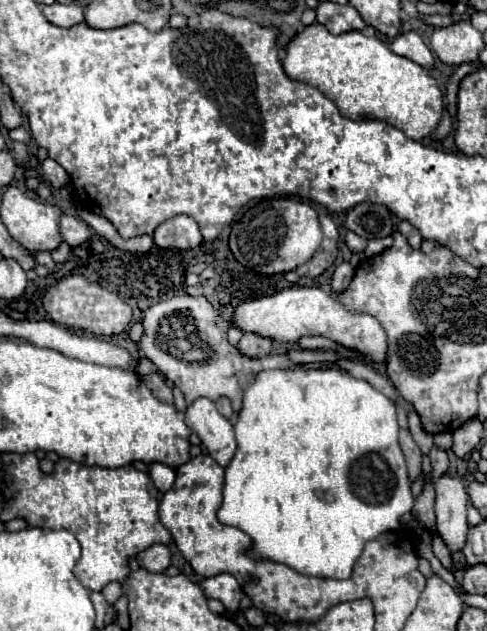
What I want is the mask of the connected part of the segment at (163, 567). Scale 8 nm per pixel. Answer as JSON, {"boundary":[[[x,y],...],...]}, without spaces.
{"boundary":[[[153,545],[137,555],[137,563],[151,573],[165,573],[171,565],[171,553],[165,545]]]}

